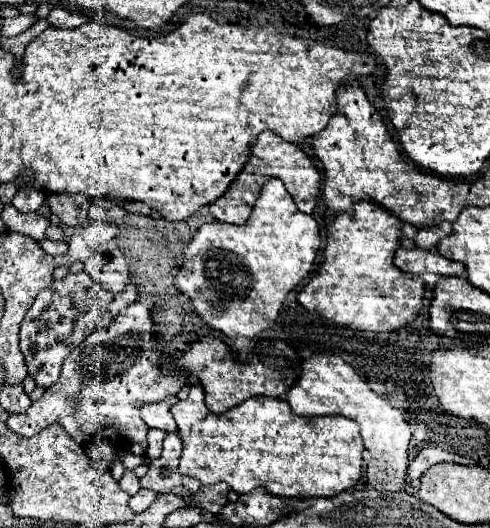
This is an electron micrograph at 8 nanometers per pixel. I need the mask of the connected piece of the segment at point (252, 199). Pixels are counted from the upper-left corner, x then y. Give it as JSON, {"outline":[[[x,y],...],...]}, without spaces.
{"outline":[[[264,131],[264,133],[260,133],[256,145],[252,147],[252,155],[250,155],[248,163],[244,165],[242,173],[236,177],[236,181],[230,185],[230,189],[210,205],[210,213],[222,223],[244,225],[250,217],[250,211],[252,211],[252,207],[258,199],[260,189],[264,187],[264,183],[270,177],[278,177],[288,187],[288,193],[292,195],[296,207],[302,213],[312,213],[314,211],[316,197],[318,197],[318,191],[320,191],[320,173],[316,171],[312,159],[298,145],[286,143],[280,135],[276,135],[272,131]]]}

